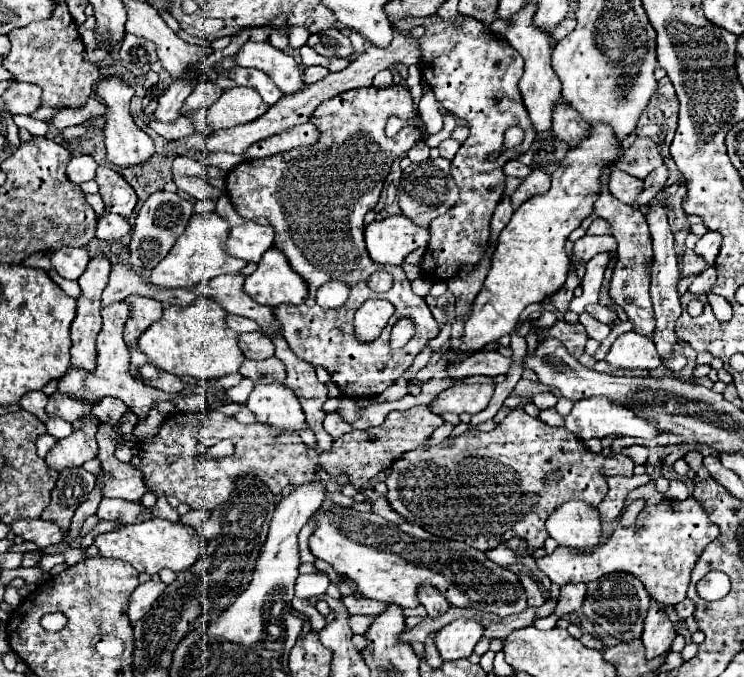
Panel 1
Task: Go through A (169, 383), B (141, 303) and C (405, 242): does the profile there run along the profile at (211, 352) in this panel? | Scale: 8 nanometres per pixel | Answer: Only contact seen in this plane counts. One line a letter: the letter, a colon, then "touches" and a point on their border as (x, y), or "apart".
A: touches (170, 373)
B: touches (150, 326)
C: apart

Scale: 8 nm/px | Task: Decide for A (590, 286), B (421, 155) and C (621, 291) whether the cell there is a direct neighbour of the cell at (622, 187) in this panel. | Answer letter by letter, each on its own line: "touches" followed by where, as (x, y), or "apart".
A: apart
B: apart
C: touches (616, 197)

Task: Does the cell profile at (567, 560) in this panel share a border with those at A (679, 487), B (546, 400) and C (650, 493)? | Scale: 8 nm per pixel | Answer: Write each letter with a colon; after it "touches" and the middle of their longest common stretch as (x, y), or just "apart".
A: touches (677, 499)
B: apart
C: touches (657, 502)

